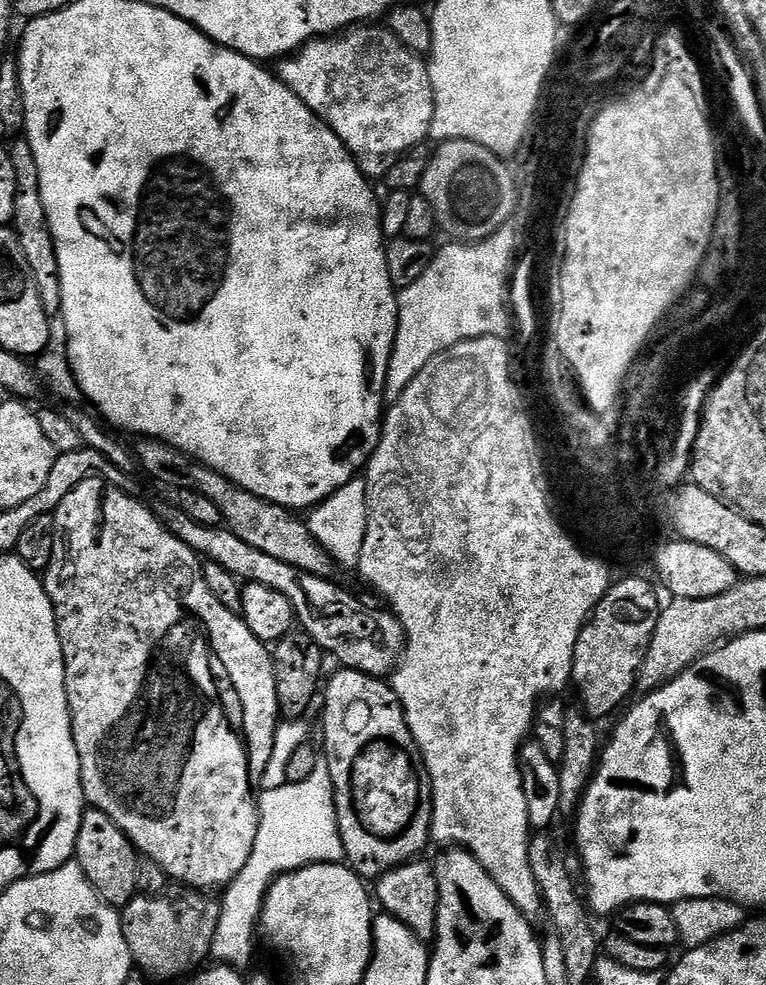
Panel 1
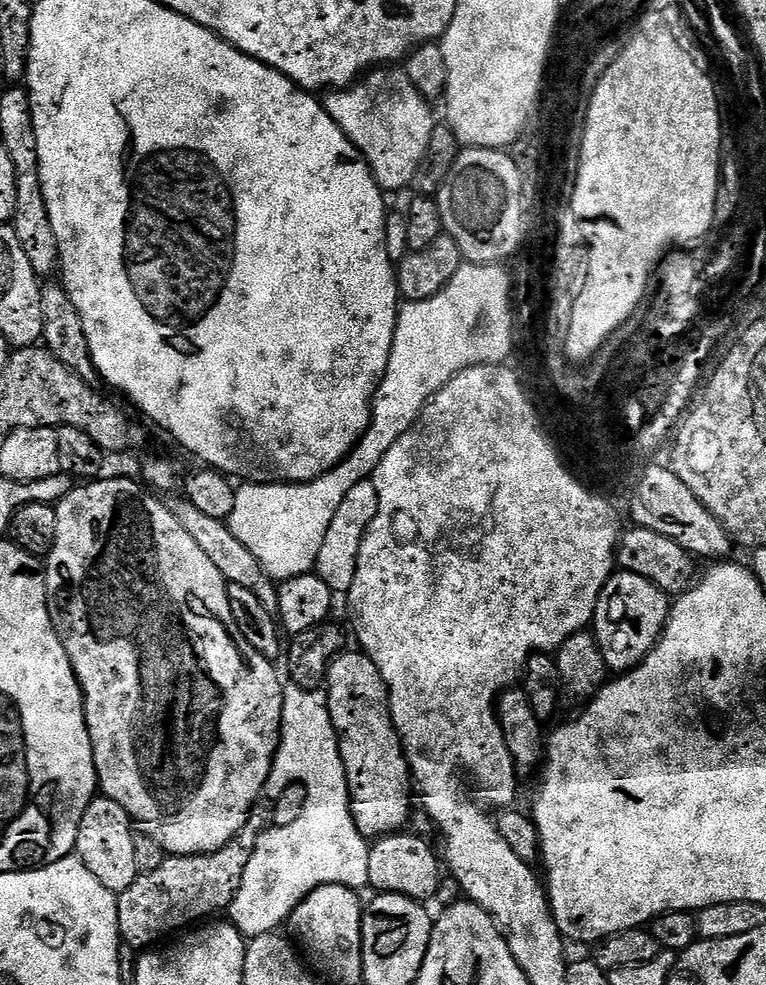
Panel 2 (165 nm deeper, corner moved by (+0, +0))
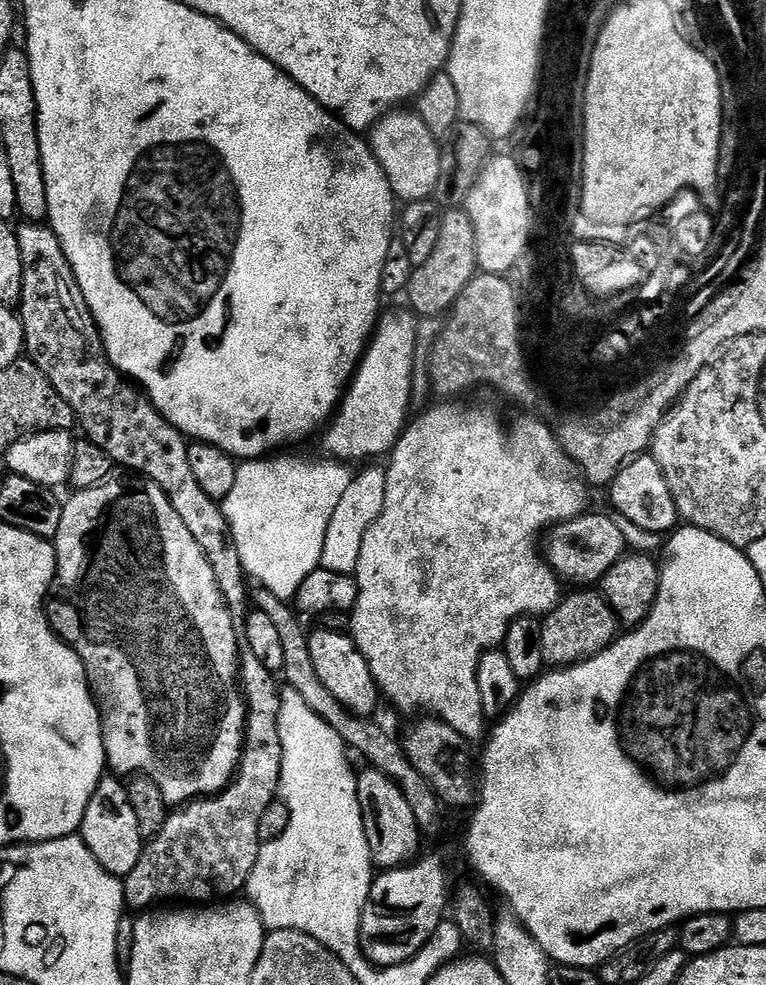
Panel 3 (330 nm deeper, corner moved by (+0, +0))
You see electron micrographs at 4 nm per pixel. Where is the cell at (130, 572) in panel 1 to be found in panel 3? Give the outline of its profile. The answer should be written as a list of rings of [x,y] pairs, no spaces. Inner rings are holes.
[[[113,478],[97,488],[79,489],[62,510],[62,526],[58,526],[55,538],[56,577],[52,583],[52,591],[46,601],[46,615],[52,631],[78,654],[88,675],[88,686],[92,689],[92,698],[100,712],[100,725],[104,735],[104,755],[106,764],[117,777],[144,777],[154,782],[162,792],[162,798],[170,806],[183,806],[191,800],[199,800],[206,796],[215,796],[224,791],[232,783],[240,757],[244,755],[244,726],[246,723],[246,705],[240,687],[240,661],[242,644],[238,639],[238,626],[233,620],[222,594],[218,590],[218,582],[214,578],[214,570],[210,570],[210,562],[202,554],[202,546],[194,542],[194,534],[186,530],[186,522],[178,518],[178,510],[170,506],[170,502],[157,484],[147,478]]]

